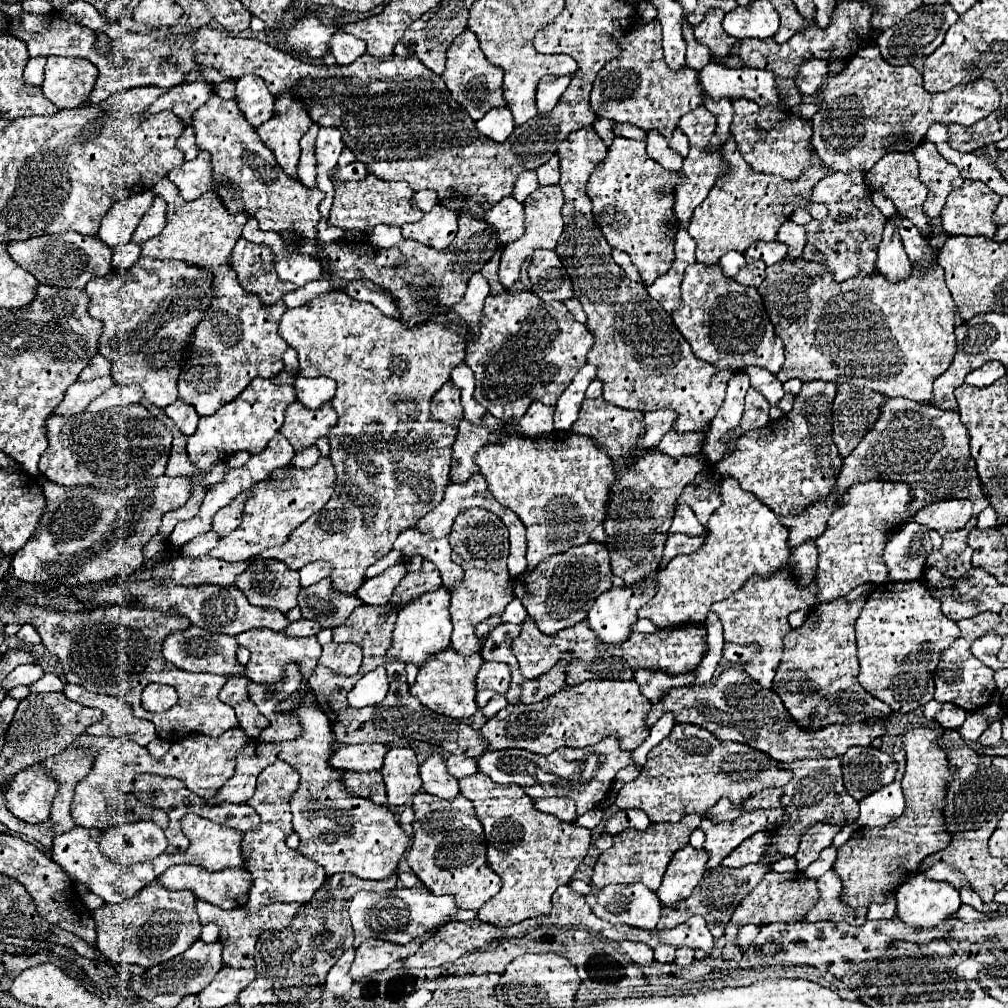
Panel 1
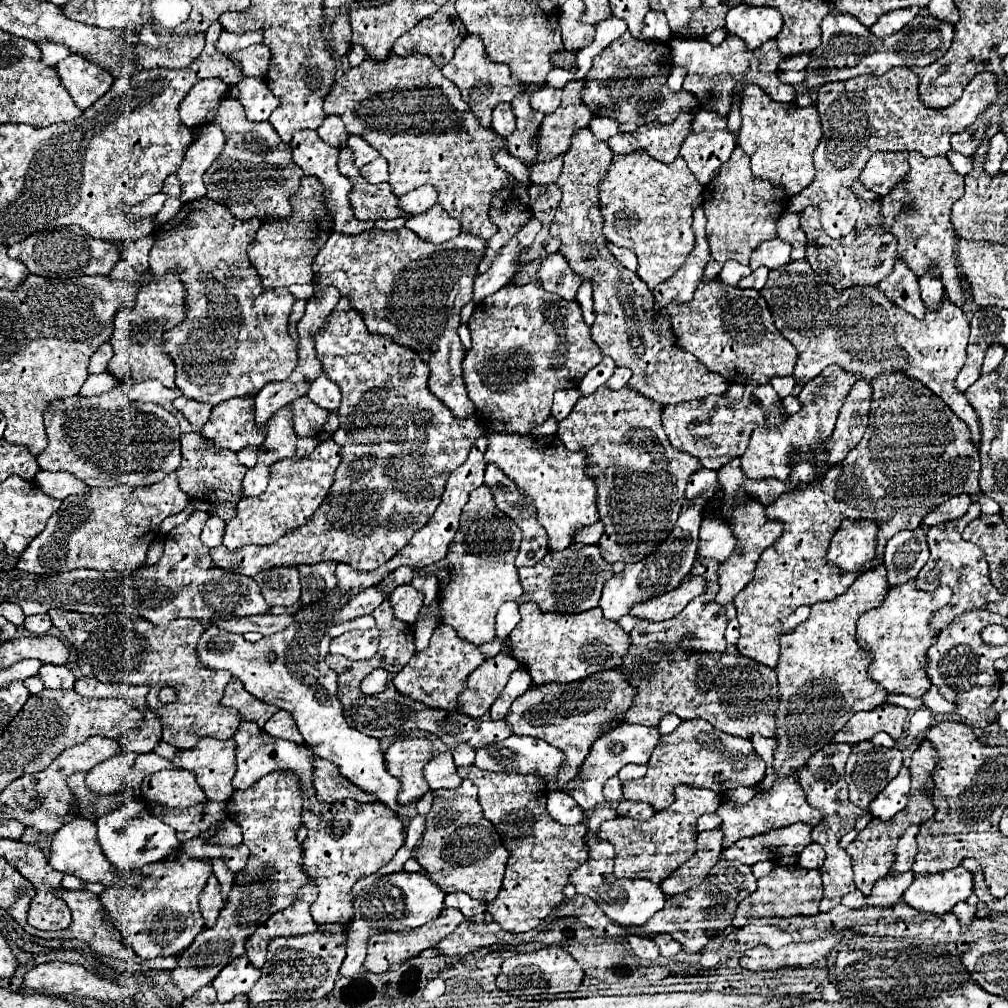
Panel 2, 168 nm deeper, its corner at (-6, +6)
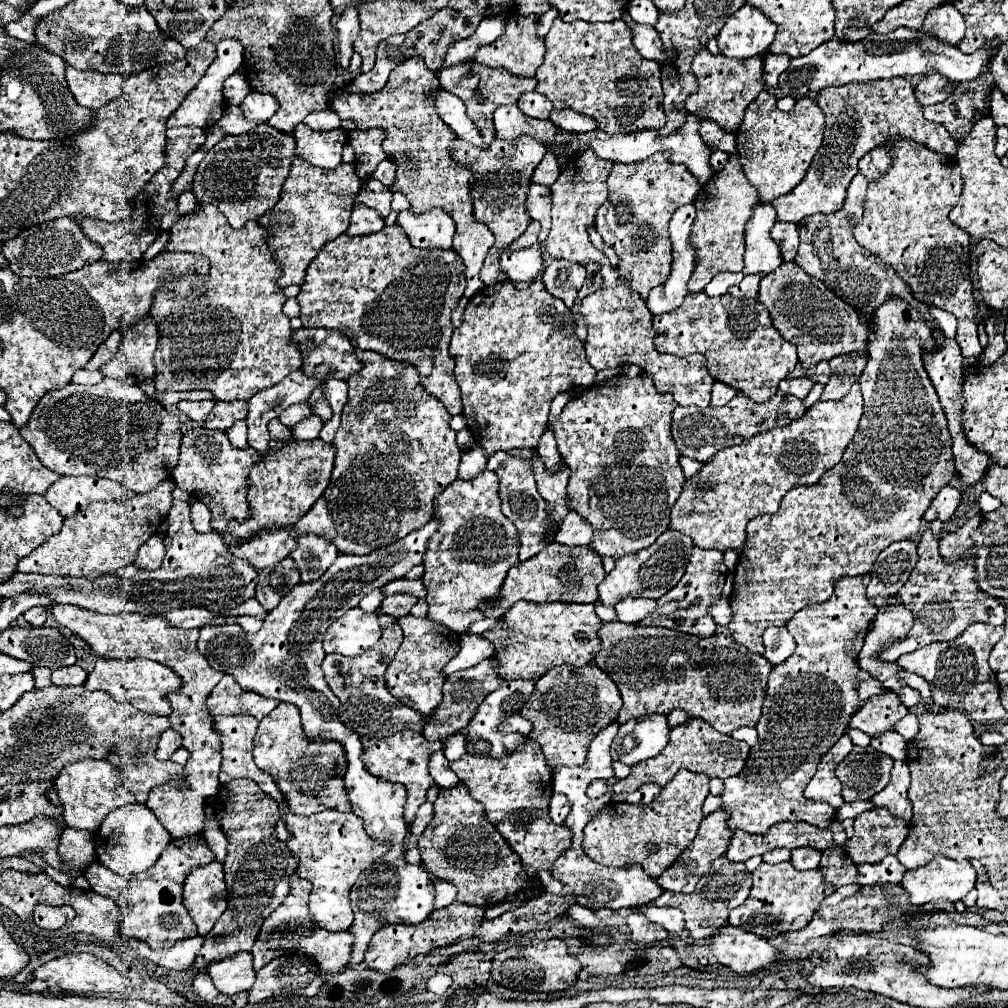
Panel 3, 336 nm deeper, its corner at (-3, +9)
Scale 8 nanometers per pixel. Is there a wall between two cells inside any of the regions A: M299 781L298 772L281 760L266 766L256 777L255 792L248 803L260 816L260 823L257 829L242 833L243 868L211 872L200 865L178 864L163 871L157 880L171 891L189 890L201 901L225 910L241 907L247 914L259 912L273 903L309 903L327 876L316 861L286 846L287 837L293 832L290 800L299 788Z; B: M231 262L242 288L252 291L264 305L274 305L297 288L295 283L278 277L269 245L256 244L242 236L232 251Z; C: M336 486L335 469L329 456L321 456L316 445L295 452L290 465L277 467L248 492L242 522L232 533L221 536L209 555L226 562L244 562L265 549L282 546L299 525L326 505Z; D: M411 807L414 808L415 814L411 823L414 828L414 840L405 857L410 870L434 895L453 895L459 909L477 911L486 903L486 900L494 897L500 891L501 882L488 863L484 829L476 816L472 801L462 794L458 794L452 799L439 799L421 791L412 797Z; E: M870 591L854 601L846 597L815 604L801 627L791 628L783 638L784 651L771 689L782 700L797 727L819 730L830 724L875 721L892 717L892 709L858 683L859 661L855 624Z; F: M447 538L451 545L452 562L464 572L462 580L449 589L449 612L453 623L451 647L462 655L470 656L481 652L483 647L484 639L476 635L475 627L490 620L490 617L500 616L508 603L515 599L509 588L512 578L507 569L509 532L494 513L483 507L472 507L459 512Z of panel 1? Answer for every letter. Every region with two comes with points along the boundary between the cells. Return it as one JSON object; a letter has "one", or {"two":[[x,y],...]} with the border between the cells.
{"A":{"two":[[243,867],[249,874],[250,886],[247,891],[247,899],[241,906]]},"B":"one","C":{"two":[[320,455],[314,464],[308,468],[300,468],[290,464]]},"D":"one","E":"one","F":"one"}

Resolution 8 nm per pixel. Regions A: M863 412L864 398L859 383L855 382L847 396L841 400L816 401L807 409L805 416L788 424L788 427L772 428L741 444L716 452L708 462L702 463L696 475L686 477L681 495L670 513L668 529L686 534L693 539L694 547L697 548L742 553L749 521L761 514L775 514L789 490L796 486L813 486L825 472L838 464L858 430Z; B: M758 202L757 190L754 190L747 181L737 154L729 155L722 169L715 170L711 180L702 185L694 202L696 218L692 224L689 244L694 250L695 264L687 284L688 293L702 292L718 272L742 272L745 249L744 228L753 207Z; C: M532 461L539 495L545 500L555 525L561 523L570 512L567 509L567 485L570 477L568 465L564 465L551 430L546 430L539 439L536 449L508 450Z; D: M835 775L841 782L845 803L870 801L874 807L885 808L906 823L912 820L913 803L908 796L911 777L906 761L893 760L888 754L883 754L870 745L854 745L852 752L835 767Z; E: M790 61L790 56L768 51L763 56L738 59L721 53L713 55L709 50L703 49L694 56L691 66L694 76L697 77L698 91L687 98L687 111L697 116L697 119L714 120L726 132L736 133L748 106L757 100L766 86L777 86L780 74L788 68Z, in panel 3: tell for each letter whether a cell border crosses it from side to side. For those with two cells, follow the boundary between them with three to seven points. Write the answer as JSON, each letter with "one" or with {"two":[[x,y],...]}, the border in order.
{"A":"one","B":"one","C":{"two":[[536,449],[543,465],[553,473],[556,473],[563,464]]},"D":{"two":[[896,761],[889,772],[888,782],[870,801]]},"E":{"two":[[763,56],[761,58],[761,80],[766,85]]}}

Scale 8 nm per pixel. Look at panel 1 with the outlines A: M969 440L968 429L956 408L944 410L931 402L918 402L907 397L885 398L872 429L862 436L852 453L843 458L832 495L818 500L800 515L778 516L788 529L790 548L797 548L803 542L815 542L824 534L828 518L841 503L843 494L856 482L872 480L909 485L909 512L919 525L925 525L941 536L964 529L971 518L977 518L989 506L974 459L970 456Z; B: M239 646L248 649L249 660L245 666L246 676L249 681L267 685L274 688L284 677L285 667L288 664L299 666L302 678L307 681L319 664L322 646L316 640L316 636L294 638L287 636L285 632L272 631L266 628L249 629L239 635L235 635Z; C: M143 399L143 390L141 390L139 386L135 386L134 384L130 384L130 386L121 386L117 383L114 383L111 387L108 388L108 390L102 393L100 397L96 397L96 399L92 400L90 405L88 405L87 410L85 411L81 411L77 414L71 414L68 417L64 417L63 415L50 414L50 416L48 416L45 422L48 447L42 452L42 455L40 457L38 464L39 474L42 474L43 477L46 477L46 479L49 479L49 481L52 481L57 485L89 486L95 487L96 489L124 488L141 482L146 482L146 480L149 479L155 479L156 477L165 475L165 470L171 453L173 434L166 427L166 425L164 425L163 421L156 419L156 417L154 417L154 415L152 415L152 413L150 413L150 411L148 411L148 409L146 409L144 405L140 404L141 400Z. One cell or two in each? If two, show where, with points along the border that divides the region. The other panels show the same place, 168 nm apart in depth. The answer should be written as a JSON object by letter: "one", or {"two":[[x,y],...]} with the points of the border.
{"A":{"two":[[911,516],[927,504],[932,504],[938,500],[966,499],[971,503],[973,517]]},"B":"one","C":{"two":[[139,403],[106,408],[94,413],[86,410]]}}

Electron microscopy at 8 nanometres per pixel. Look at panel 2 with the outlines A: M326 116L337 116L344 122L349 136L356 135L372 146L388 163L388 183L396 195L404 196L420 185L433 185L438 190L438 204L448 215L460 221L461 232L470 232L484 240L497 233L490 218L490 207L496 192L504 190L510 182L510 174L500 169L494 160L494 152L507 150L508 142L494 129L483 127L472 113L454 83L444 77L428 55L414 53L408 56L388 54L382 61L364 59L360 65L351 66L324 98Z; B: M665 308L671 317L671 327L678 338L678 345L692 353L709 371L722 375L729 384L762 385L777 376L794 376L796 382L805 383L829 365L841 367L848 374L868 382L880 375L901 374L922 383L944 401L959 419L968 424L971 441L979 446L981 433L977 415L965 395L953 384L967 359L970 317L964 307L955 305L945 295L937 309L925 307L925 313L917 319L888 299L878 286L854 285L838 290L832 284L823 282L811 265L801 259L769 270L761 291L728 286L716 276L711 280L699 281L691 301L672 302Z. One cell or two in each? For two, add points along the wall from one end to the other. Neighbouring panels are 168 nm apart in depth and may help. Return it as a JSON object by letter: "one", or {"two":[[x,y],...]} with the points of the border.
{"A":"one","B":{"two":[[760,291],[775,326],[797,353],[793,375]]}}

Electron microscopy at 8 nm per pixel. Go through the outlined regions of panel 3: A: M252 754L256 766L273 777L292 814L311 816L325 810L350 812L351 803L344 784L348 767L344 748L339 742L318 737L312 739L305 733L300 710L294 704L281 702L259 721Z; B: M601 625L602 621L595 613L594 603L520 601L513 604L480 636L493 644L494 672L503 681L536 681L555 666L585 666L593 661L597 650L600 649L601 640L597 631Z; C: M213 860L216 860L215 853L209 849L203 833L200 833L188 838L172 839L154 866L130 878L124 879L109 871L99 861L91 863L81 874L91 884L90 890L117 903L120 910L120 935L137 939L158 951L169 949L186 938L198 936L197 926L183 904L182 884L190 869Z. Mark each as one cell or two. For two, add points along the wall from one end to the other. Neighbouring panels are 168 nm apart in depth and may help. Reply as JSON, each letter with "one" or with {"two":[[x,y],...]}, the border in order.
{"A":"one","B":"one","C":"one"}

